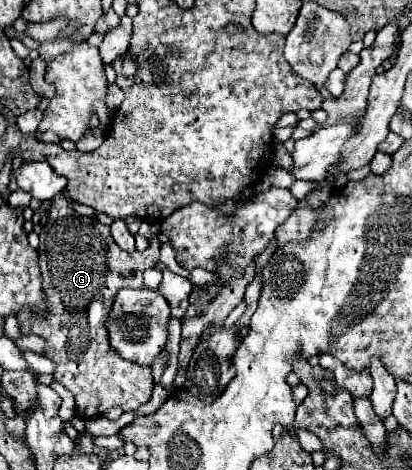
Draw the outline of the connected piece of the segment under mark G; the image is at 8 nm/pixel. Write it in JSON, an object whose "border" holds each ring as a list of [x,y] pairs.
{"border":[[[57,194],[51,202],[51,208],[47,212],[47,224],[43,226],[41,234],[39,234],[39,268],[43,274],[43,282],[45,282],[45,294],[47,294],[47,304],[45,304],[45,320],[33,320],[33,316],[29,316],[29,312],[21,312],[21,316],[17,316],[19,326],[23,330],[23,334],[39,334],[41,338],[45,338],[47,348],[45,348],[45,356],[51,358],[55,362],[55,372],[53,378],[55,382],[63,384],[67,390],[73,392],[75,396],[75,406],[77,406],[77,416],[81,418],[97,418],[101,414],[105,414],[111,406],[121,406],[123,410],[137,410],[139,406],[143,406],[145,402],[149,402],[151,398],[151,390],[153,390],[153,376],[149,366],[139,366],[133,362],[123,360],[121,356],[117,356],[117,352],[113,352],[113,348],[109,346],[109,338],[107,338],[107,330],[105,330],[105,320],[109,314],[109,304],[113,304],[113,298],[117,296],[119,288],[141,288],[143,286],[143,270],[153,268],[159,262],[159,234],[153,234],[153,238],[149,240],[149,246],[139,252],[125,252],[121,250],[115,240],[111,238],[109,226],[103,226],[97,218],[87,218],[77,214],[71,208],[71,202],[67,196]]]}

